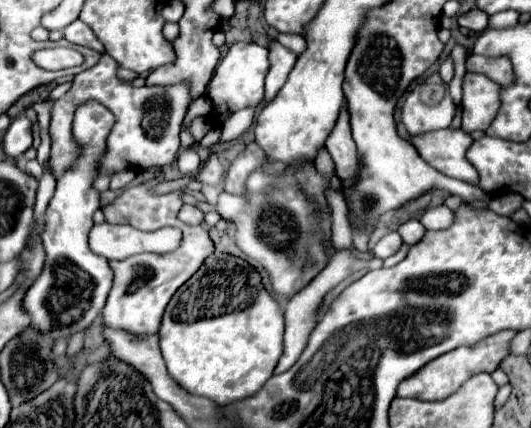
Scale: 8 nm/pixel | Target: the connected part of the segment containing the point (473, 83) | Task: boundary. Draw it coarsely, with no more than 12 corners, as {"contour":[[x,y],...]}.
{"contour":[[463,78],[465,132],[487,130],[499,110],[499,84]]}

